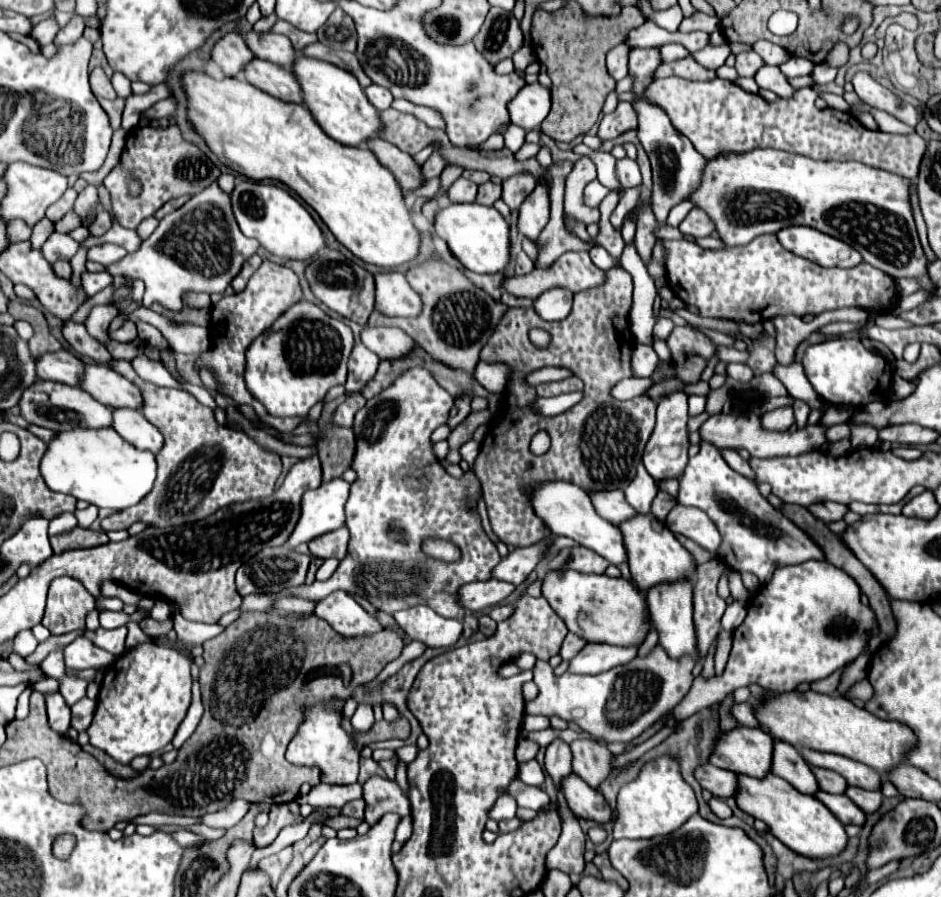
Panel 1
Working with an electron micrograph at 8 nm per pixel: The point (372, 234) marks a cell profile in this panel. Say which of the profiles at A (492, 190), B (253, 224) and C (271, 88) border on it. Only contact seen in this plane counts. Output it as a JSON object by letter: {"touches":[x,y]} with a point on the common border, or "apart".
{"A":"apart","B":{"touches":[252,179]},"C":{"touches":[268,93]}}

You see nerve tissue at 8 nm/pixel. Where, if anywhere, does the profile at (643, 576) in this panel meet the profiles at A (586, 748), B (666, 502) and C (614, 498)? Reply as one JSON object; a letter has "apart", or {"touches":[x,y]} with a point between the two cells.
{"A":"apart","B":{"touches":[656,517]},"C":{"touches":[628,520]}}

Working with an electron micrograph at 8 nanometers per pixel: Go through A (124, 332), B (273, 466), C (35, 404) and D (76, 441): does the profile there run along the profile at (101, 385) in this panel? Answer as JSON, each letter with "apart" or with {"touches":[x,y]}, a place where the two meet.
{"A":"apart","B":{"touches":[132,383]},"C":{"touches":[94,397]},"D":"apart"}

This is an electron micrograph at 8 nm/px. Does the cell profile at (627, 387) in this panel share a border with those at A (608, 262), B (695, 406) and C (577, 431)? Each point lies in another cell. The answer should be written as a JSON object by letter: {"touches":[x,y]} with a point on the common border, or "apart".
{"A":"apart","B":"apart","C":{"touches":[619,399]}}

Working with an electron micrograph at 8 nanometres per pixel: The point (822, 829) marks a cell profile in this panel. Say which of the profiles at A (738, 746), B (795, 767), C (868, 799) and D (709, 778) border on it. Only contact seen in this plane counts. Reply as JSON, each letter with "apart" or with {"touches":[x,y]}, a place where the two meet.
{"A":{"touches":[755,777]},"B":{"touches":[792,785]},"C":"apart","D":{"touches":[739,787]}}

